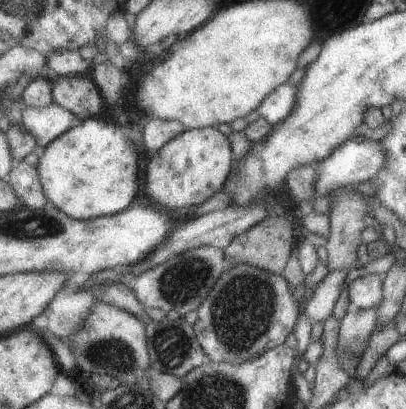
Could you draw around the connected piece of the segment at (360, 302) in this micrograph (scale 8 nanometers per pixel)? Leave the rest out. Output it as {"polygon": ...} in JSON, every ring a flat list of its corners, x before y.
{"polygon":[[365,274,346,285,350,307,358,309,376,308,382,300,383,276]]}

